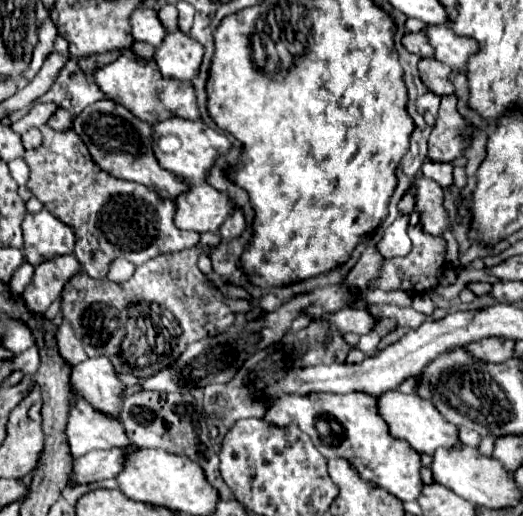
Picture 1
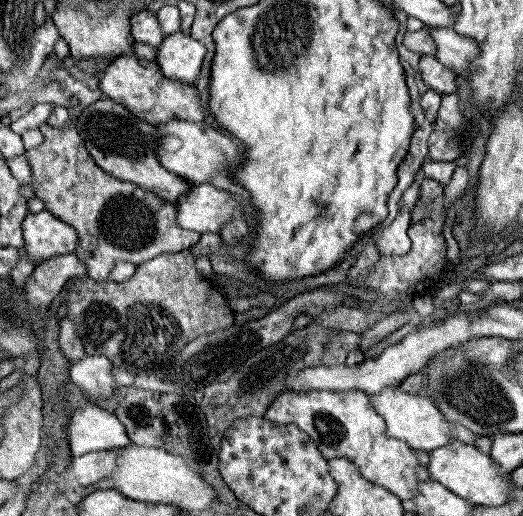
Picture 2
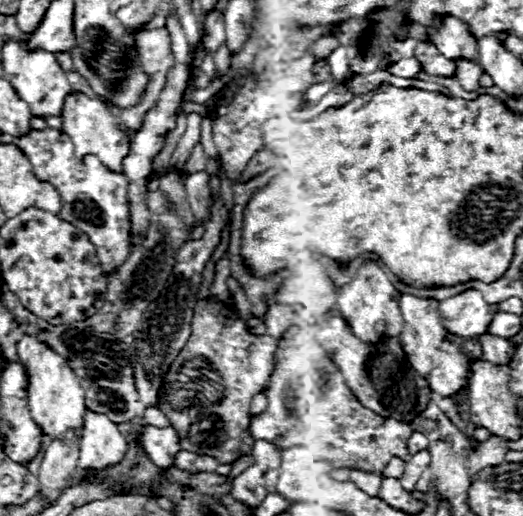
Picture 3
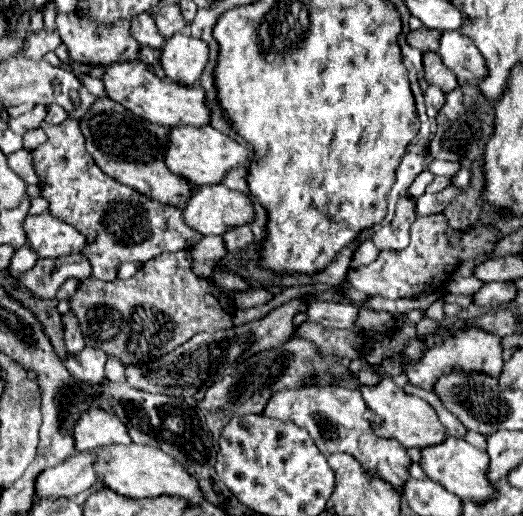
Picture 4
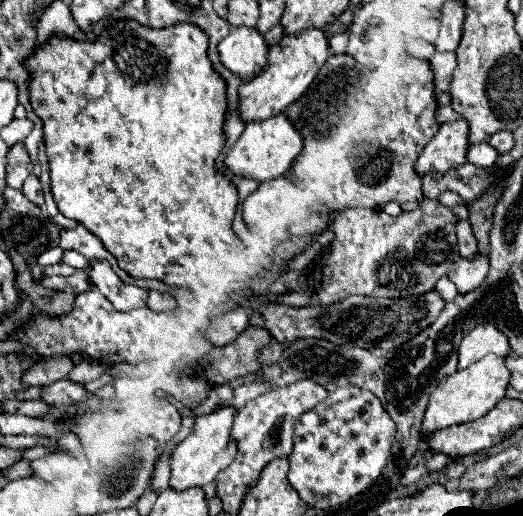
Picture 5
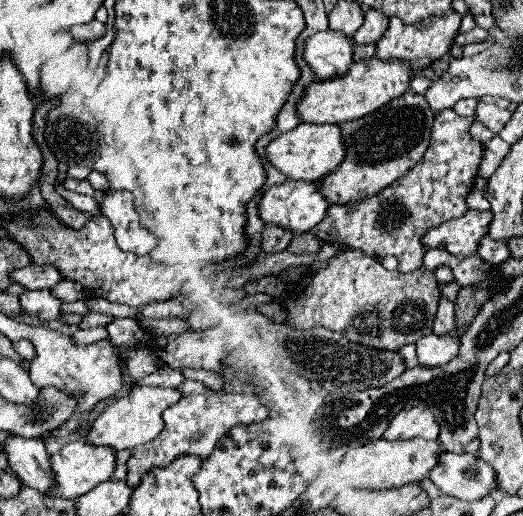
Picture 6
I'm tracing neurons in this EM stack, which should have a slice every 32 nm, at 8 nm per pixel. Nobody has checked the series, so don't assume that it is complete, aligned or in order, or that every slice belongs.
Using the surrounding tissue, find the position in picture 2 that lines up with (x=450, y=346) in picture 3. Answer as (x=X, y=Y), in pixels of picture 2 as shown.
(x=151, y=76)

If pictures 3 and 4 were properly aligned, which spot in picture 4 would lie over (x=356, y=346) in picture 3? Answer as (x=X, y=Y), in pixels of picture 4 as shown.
(x=157, y=169)

